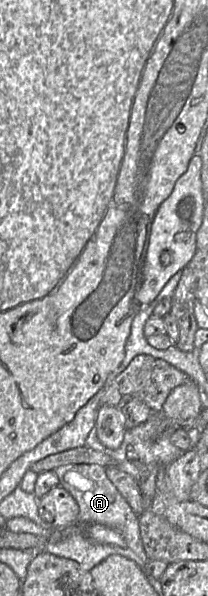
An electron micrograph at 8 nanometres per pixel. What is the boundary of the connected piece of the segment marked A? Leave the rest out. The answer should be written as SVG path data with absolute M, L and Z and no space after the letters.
M68 464L55 470L59 486L68 491L79 506L78 524L103 524L118 531L125 539L128 549L143 562L149 560L140 536L139 516L106 475L106 468L97 464Z

